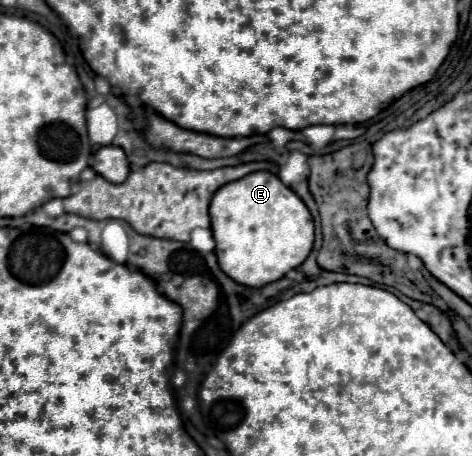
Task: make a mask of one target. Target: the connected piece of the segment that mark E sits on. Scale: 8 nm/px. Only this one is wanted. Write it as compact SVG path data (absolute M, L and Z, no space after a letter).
M251 172L241 180L233 180L221 186L211 200L209 216L211 216L211 232L217 244L215 254L221 270L237 284L245 284L249 288L261 288L265 284L283 278L289 270L303 264L303 260L309 256L313 248L315 226L307 206L271 172Z

